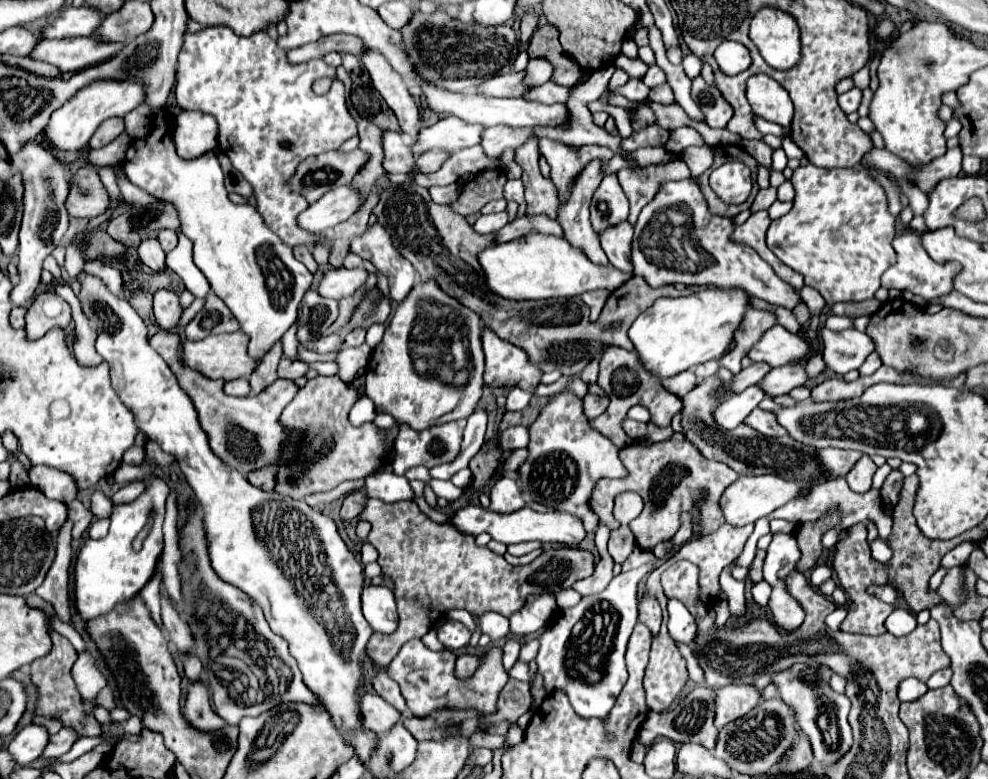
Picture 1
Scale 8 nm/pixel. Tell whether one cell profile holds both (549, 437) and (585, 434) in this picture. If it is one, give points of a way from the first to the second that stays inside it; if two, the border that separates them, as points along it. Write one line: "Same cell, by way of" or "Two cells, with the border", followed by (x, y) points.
Same cell, by way of (579, 445)

